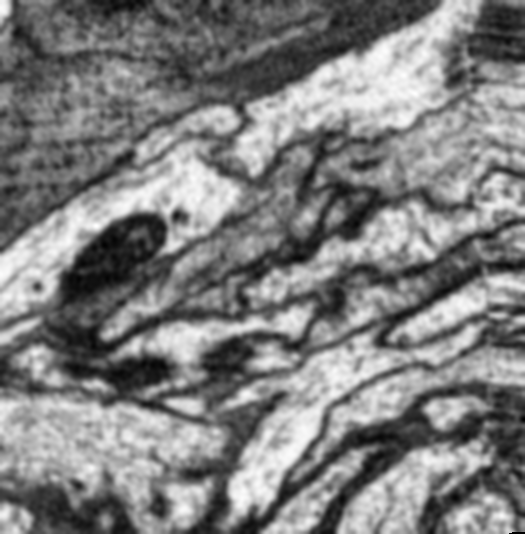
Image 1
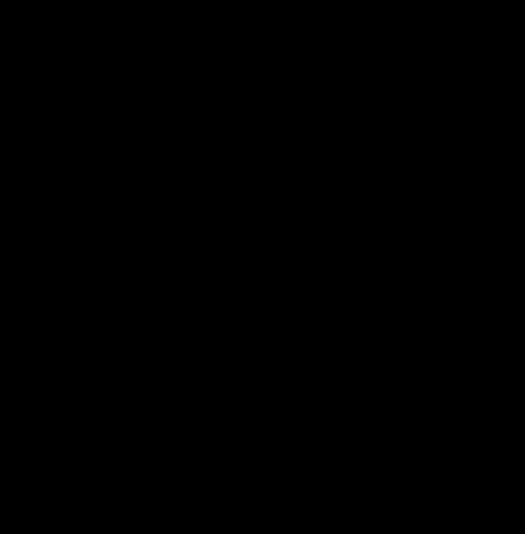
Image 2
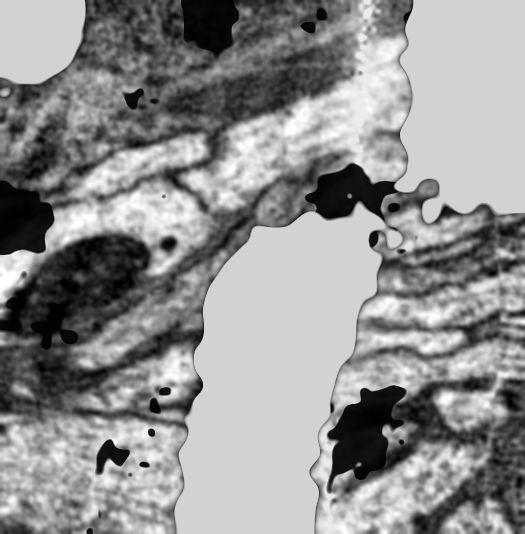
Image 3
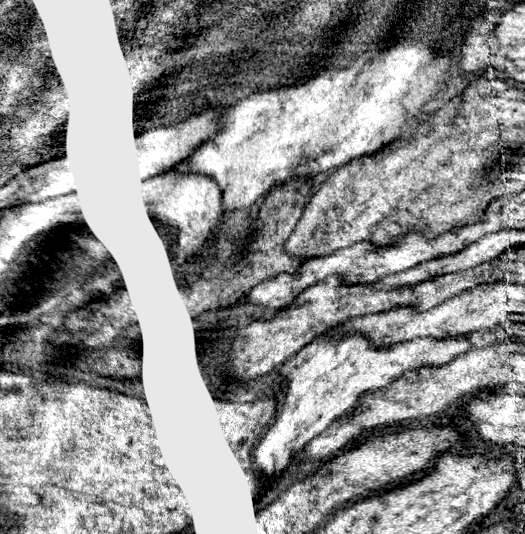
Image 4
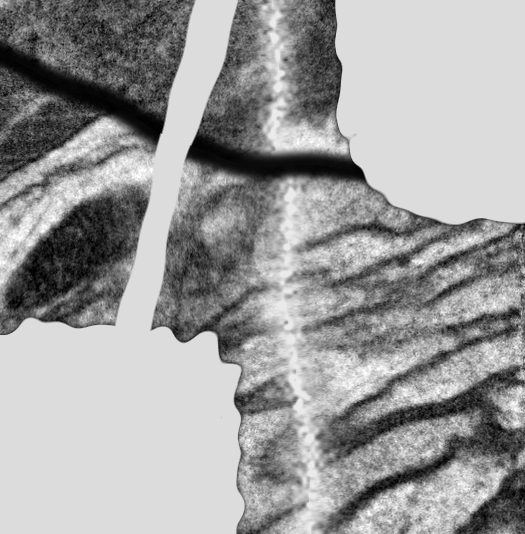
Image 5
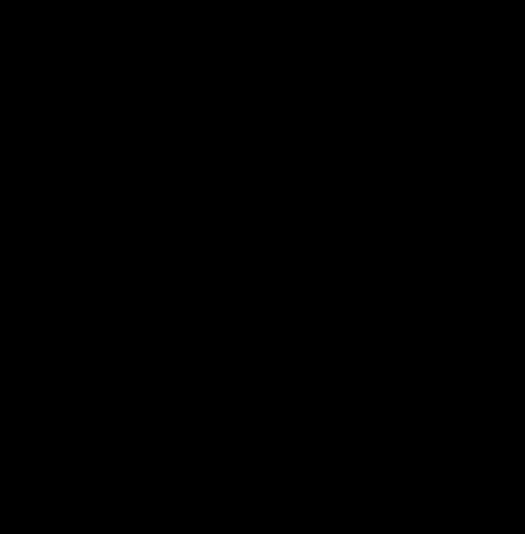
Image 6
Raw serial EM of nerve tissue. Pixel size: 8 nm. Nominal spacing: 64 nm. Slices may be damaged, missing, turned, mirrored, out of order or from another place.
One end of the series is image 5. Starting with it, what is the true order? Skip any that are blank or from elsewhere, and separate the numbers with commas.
5, 4, 3, 1

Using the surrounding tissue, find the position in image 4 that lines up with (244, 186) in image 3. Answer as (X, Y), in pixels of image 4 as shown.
(262, 169)

